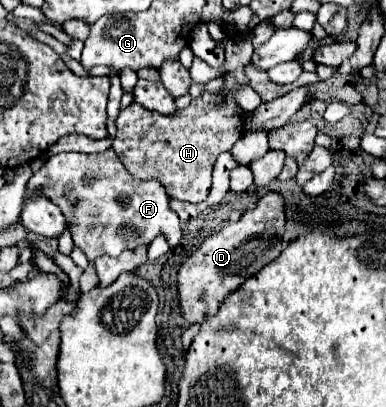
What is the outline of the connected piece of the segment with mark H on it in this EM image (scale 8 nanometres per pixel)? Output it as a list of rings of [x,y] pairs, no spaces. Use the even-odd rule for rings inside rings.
[[[243,68],[225,74],[225,86],[219,94],[205,92],[203,96],[191,100],[185,110],[177,110],[167,116],[131,102],[117,118],[117,136],[111,148],[135,178],[159,180],[169,198],[187,202],[205,200],[211,188],[211,172],[217,156],[231,150],[245,132],[245,114],[231,96],[231,88],[239,82],[247,82]]]

